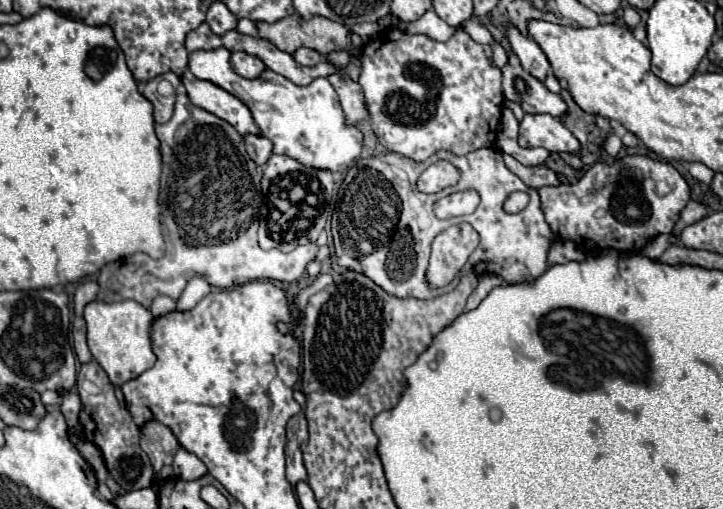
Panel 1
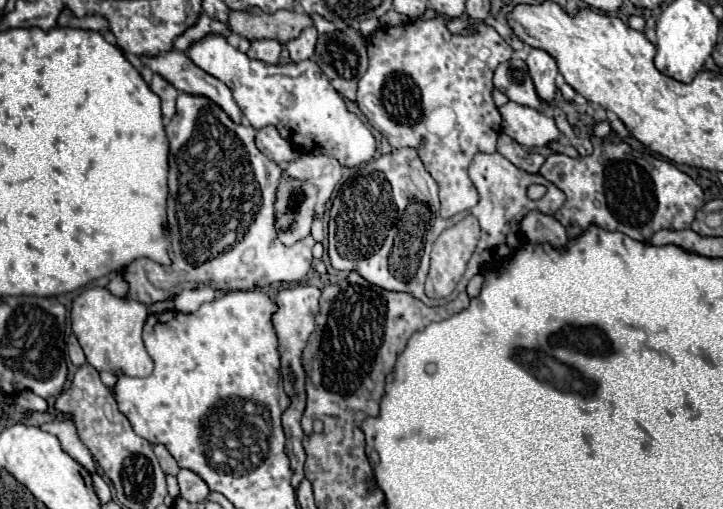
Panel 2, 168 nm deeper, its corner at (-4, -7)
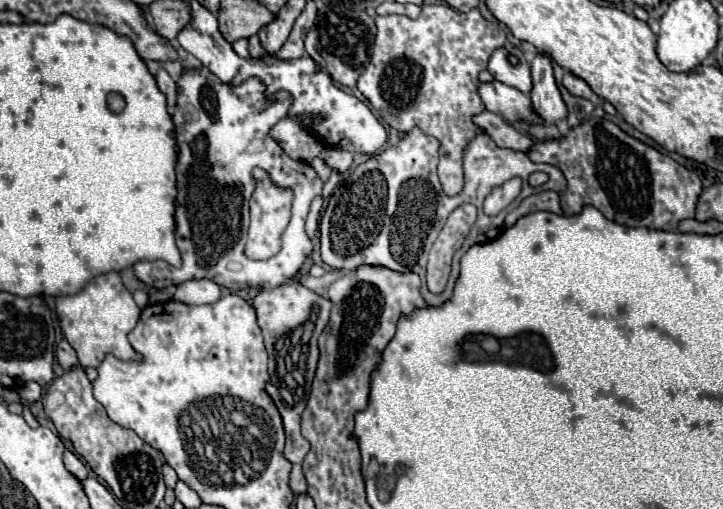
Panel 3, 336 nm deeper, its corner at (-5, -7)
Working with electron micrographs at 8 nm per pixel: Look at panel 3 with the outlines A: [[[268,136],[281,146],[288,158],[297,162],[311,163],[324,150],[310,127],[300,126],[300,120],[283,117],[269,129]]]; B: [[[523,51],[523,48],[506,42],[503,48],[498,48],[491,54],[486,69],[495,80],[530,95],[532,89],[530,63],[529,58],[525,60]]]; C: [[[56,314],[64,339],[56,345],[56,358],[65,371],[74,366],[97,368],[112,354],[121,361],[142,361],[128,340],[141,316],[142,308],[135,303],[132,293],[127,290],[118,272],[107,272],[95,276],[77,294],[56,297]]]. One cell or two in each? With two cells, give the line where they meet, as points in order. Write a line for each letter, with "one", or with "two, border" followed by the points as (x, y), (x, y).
A: one
B: one
C: two, border (64, 339), (69, 342), (76, 352), (78, 364)

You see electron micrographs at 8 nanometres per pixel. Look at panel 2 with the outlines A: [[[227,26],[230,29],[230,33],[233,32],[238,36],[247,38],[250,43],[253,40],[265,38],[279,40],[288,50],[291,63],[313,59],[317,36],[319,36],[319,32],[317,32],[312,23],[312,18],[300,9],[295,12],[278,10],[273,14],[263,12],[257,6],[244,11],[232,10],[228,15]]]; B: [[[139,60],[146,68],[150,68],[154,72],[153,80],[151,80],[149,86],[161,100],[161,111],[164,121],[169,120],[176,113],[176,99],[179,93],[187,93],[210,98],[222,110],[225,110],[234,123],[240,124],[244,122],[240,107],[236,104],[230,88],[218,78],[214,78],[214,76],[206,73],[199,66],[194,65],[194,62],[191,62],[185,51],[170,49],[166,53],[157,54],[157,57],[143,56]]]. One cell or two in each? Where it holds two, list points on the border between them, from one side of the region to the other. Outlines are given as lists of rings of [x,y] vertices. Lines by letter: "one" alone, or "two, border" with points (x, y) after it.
A: two, border (312, 25), (307, 25), (285, 45)
B: two, border (154, 73), (161, 75), (179, 92)

